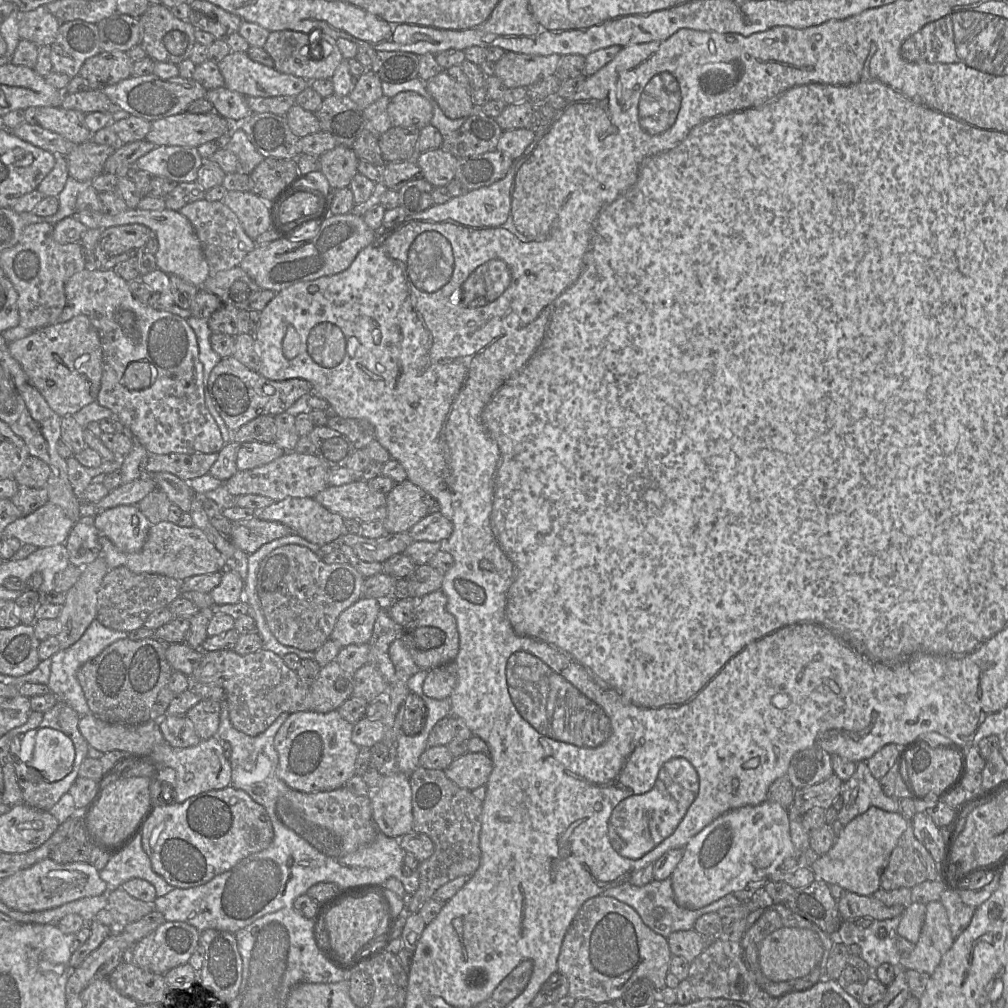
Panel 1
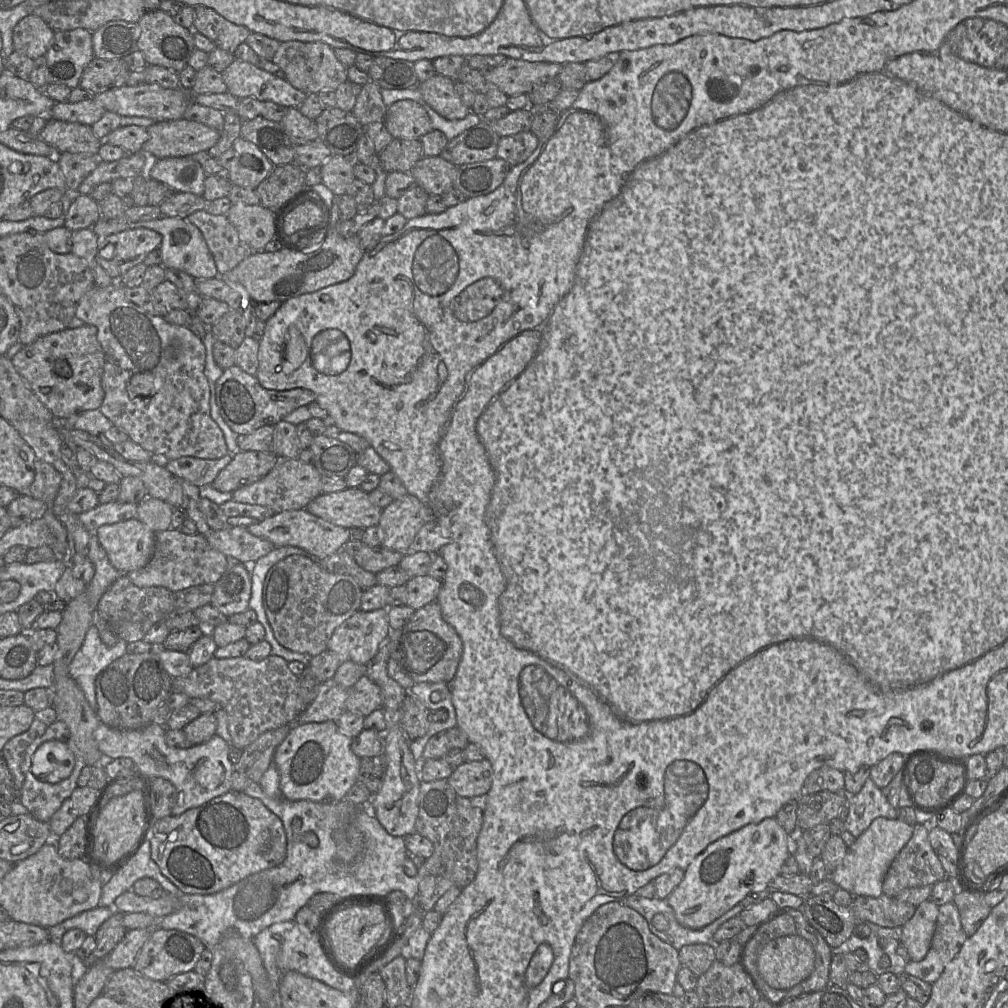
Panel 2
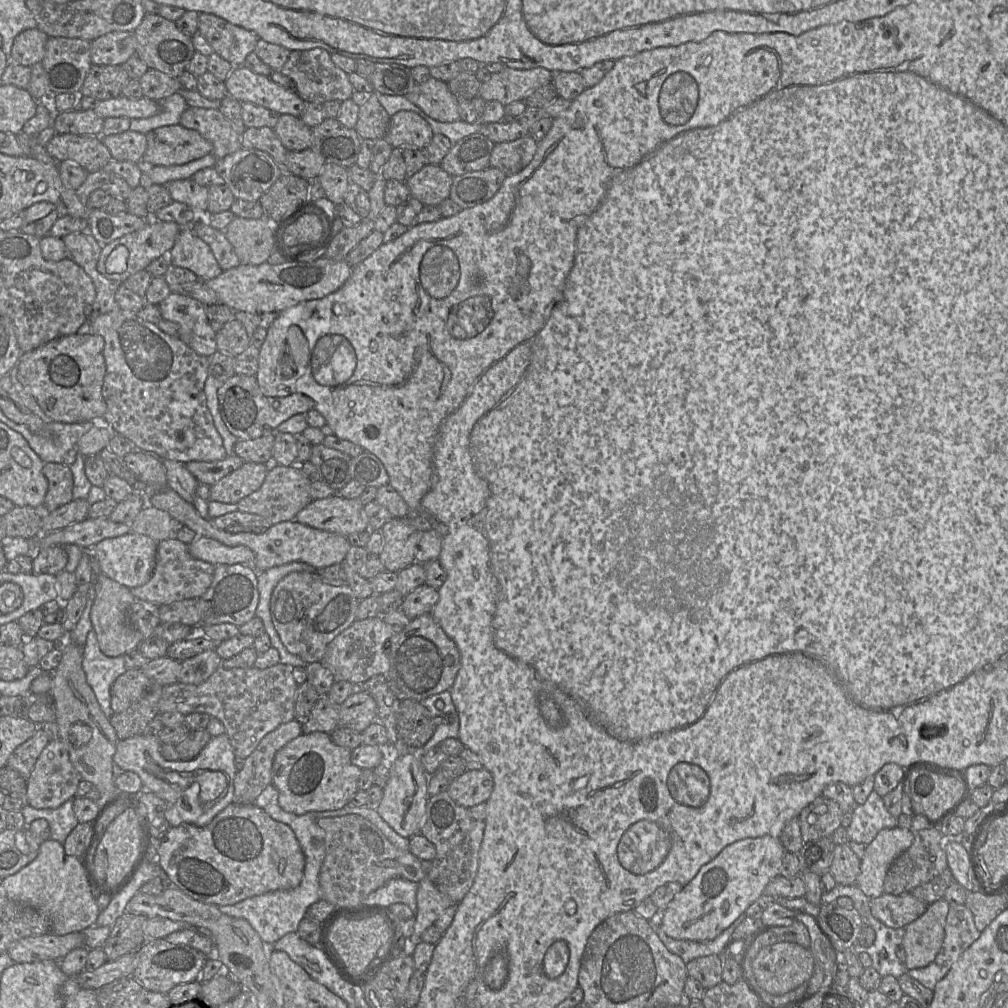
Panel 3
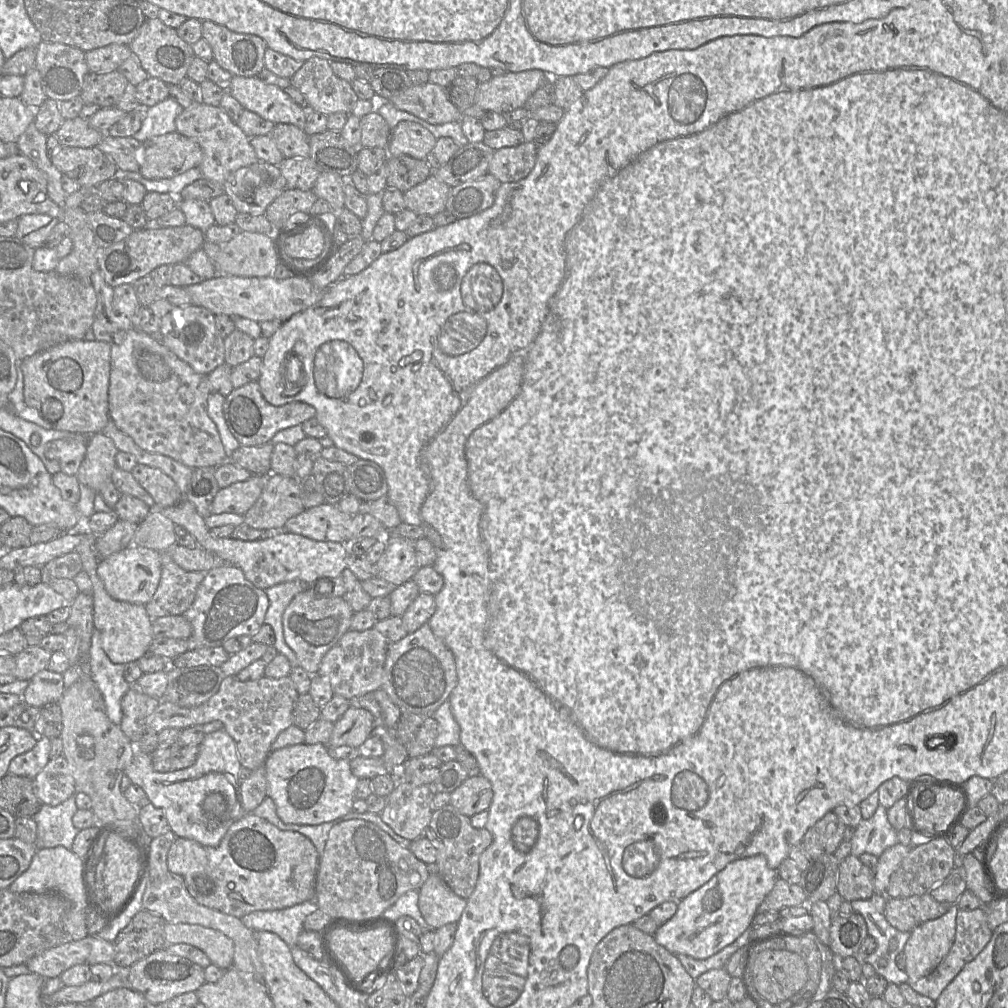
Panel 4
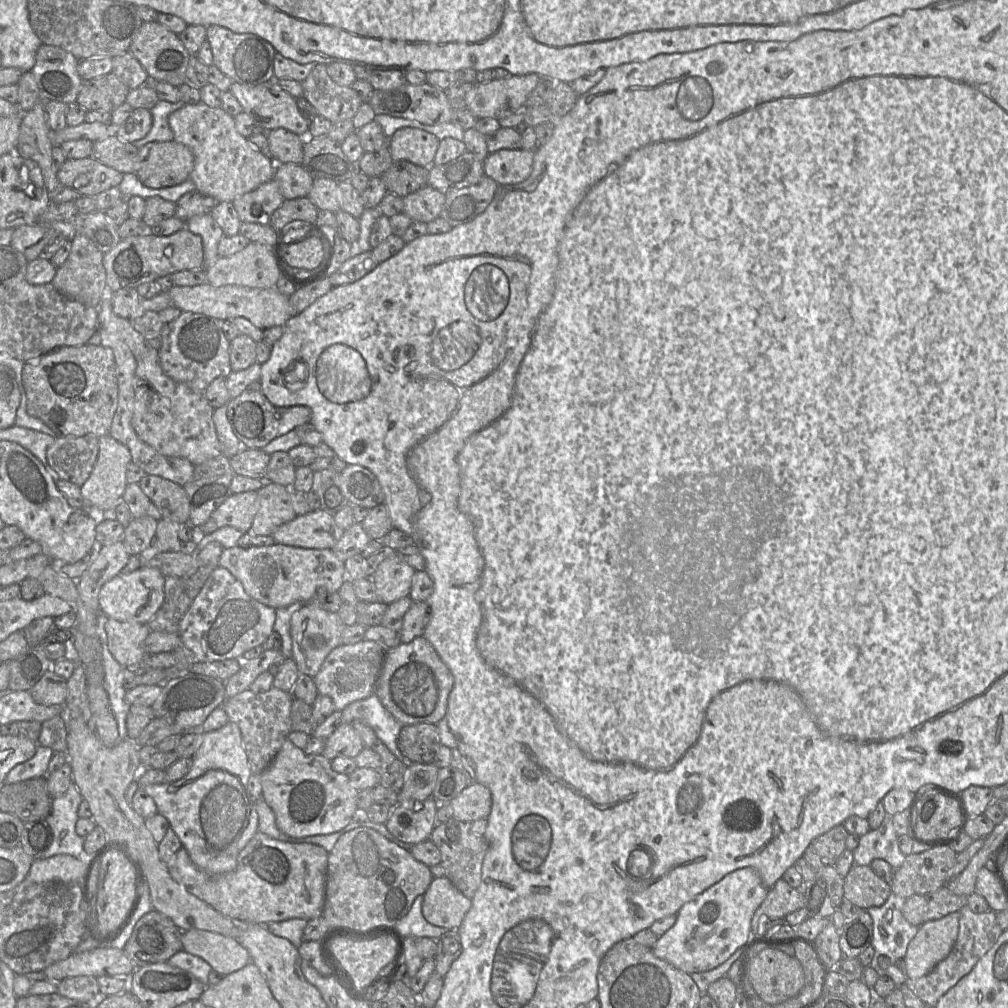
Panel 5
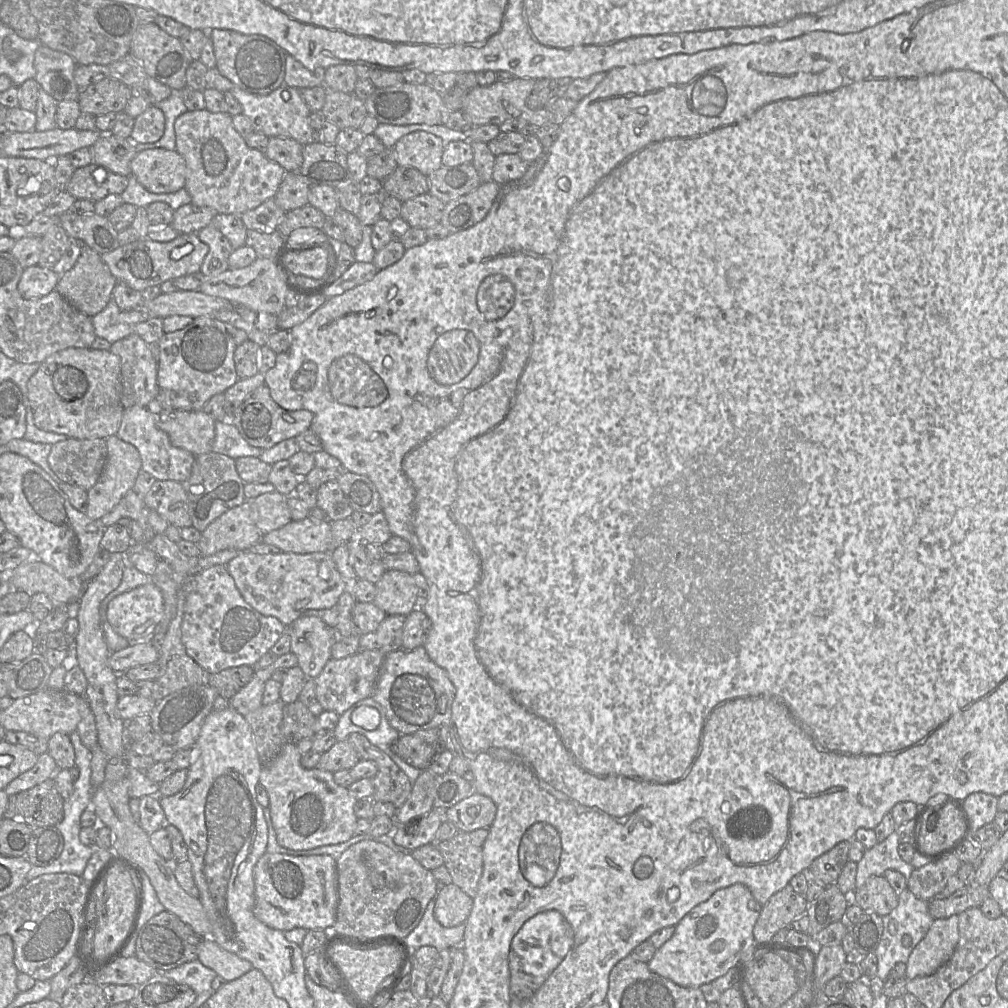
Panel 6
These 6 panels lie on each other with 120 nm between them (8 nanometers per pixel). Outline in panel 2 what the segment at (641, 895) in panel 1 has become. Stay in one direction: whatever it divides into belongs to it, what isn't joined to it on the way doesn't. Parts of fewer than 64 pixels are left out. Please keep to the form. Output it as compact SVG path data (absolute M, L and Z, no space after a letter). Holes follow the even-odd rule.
M633 894L618 902L640 913L648 922L651 932L676 950L690 944L713 944L713 936L723 924L719 917L698 930L683 927L667 900L657 897L644 898Z

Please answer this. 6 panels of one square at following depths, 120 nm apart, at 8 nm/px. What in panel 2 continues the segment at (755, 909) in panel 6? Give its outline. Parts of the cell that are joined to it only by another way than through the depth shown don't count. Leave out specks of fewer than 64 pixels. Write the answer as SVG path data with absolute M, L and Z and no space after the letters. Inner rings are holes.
M776 817L745 825L708 845L684 870L682 881L665 899L680 925L694 930L701 929L751 892L768 888L769 883L780 874L790 854L791 836Z

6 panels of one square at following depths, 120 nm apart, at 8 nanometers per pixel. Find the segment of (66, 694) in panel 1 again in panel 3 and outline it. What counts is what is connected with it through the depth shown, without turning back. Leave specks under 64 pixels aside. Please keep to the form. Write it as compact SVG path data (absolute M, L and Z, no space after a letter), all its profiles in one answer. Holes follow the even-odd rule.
M92 629L83 648L83 671L101 710L109 719L111 709L111 686L127 669L124 656L108 657L101 651L96 632Z

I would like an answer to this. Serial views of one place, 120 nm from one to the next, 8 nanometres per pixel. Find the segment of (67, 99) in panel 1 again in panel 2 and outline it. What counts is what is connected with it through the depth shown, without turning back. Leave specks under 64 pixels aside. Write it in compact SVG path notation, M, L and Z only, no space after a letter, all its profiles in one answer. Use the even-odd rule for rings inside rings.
M85 100L77 103L59 102L55 103L50 112L50 117L65 121L76 122L92 126L99 121L107 110L93 100Z

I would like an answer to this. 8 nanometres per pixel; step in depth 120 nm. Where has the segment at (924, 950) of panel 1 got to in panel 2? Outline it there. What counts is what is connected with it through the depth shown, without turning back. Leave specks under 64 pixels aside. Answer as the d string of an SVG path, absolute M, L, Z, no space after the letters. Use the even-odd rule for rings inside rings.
M953 902L940 905L928 953L921 961L908 961L904 972L933 984L958 954L967 938L956 905Z

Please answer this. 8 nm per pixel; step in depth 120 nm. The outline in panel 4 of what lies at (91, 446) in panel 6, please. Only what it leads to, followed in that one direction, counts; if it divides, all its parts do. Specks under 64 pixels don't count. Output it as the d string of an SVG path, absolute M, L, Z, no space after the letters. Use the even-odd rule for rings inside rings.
M74 436L50 441L44 449L45 456L60 465L60 471L76 476L85 457L89 436Z

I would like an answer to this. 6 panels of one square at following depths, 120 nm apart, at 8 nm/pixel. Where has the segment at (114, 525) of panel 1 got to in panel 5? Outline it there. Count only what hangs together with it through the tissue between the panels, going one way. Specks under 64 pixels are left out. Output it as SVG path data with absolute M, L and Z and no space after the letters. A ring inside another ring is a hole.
M142 565L136 571L122 572L106 582L99 594L100 610L106 617L122 622L148 624L165 600L163 574L155 567Z

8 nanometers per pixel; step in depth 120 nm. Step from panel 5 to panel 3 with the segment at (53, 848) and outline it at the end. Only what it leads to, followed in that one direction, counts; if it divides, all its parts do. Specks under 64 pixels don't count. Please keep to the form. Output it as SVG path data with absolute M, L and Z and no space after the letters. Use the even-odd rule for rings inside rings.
M73 799L67 800L55 809L37 809L28 804L21 813L25 821L24 828L30 828L31 823L36 819L45 819L50 825L50 839L62 844L79 823L74 813Z

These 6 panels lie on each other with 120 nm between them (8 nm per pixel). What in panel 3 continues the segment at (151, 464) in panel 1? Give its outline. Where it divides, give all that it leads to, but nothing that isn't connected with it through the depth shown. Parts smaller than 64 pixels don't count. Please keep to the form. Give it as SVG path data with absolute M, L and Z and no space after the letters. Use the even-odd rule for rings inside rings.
M235 454L214 462L191 461L185 464L190 473L199 483L214 485L223 477L240 468L244 461Z

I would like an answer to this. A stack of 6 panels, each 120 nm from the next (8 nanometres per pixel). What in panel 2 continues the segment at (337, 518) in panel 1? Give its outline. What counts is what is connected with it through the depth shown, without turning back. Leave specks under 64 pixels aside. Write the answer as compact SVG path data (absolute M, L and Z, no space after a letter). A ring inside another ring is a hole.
M306 508L274 513L265 520L247 526L254 536L270 541L274 547L295 546L319 558L340 552L350 539L348 530L311 514Z

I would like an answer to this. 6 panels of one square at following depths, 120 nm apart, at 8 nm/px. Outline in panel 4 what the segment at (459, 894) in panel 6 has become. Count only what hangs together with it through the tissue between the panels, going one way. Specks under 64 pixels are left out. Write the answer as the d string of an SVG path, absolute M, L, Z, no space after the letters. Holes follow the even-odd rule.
M438 874L429 875L419 889L418 906L429 929L457 923L466 903L467 899L455 894Z

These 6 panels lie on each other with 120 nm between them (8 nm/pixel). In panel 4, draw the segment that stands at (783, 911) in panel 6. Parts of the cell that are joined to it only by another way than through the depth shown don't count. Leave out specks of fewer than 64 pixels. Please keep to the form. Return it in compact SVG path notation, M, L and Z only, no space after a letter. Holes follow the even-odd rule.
M778 877L772 890L757 908L757 912L780 911L795 905L806 905L806 895L801 886Z

